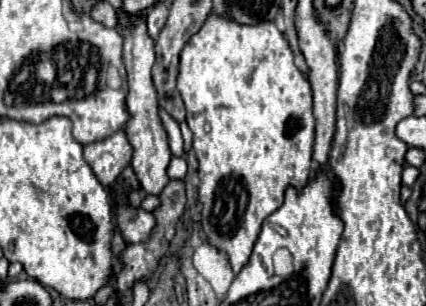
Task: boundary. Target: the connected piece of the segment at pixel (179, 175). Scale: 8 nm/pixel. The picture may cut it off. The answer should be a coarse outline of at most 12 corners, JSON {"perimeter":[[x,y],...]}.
{"perimeter":[[172,156],[168,164],[170,180],[184,180],[186,160]]}

